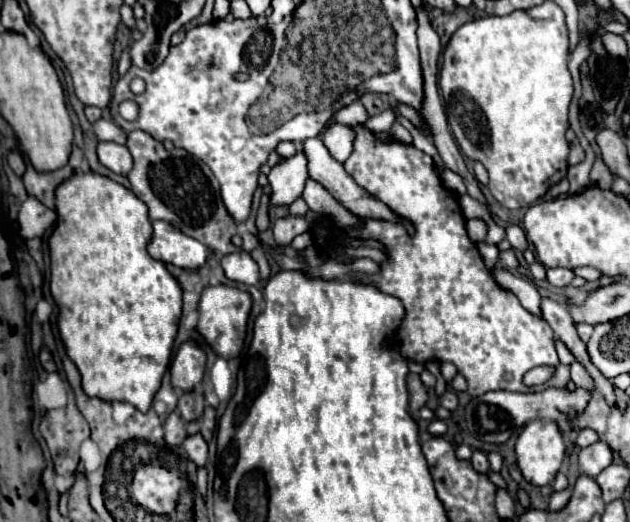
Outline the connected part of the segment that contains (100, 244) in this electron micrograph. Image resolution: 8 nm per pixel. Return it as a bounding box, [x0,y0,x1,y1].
[49,172,181,412]

